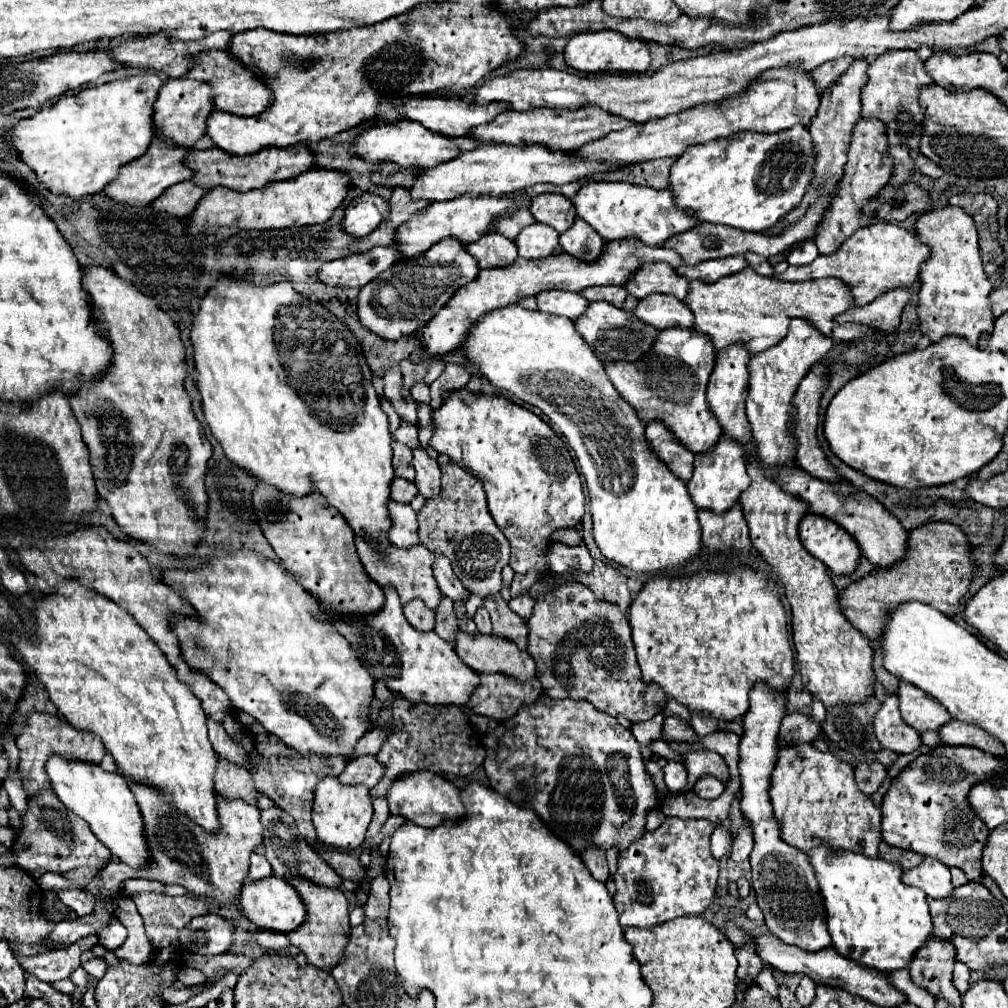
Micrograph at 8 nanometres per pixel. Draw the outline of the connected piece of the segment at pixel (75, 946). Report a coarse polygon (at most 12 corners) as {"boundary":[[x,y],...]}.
{"boundary":[[88,935],[66,949],[24,957],[13,954],[26,971],[52,983],[80,965],[80,953],[98,943]]}

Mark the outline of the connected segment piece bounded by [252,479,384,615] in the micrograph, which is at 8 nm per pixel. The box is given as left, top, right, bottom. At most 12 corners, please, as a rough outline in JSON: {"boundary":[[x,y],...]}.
{"boundary":[[256,479],[262,533],[322,607],[384,605],[352,527],[318,491]]}

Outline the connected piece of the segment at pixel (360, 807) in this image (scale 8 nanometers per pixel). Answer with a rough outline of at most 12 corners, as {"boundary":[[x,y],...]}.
{"boundary":[[334,775],[314,789],[320,843],[360,847],[372,819],[370,789]]}

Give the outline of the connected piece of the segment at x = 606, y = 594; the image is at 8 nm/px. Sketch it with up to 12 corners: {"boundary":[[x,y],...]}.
{"boundary":[[594,561],[592,573],[574,569],[574,581],[596,599],[628,613],[628,577],[616,565]]}

